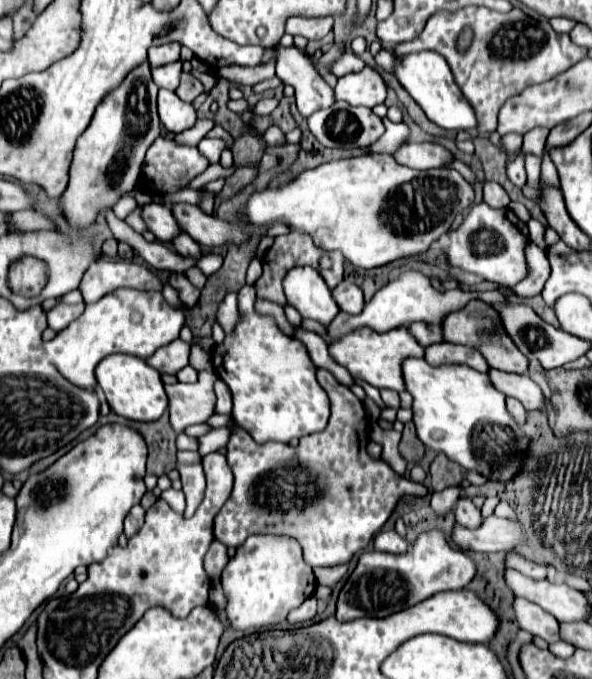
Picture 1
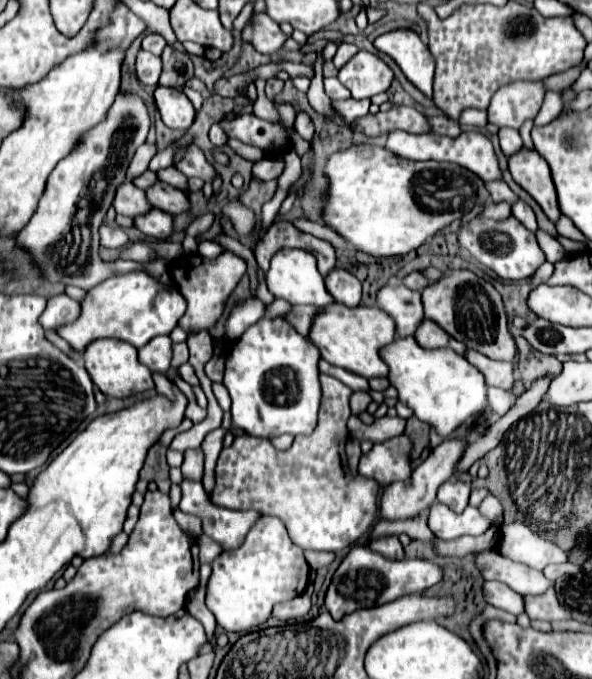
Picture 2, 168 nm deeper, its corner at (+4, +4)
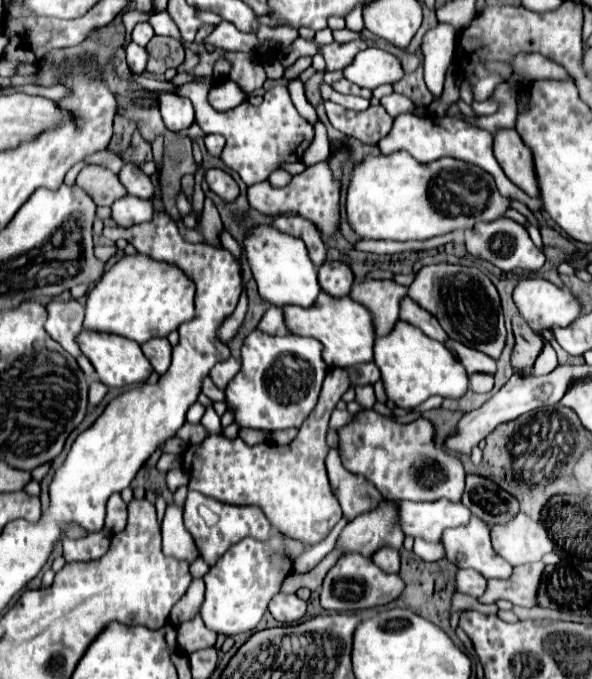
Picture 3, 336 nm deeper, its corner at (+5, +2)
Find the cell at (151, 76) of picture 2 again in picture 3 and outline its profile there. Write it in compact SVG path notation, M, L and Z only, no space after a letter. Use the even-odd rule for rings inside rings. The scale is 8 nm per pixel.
M130 42L126 46L126 60L128 60L128 66L134 74L144 74L146 64L148 64L148 52L144 48L140 48L138 44Z

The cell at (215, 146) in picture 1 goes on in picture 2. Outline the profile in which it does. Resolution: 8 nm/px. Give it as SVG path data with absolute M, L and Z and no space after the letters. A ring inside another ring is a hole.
M213 124L213 126L211 126L209 138L211 138L211 142L213 142L215 146L225 146L225 144L227 144L227 134L225 134L225 130L223 130L219 124Z

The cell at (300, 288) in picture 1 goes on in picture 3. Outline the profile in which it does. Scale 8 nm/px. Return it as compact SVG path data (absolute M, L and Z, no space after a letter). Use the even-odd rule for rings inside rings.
M256 226L250 228L248 236L244 238L244 246L248 252L248 262L254 274L254 280L258 284L258 292L264 300L268 300L274 306L302 306L310 308L318 294L318 278L316 278L316 266L312 264L308 250L304 242L284 236L282 232L276 232L272 226Z

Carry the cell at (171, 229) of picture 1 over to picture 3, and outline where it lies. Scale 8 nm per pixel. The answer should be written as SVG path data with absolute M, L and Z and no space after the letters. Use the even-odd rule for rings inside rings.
M96 164L86 166L78 174L76 182L80 182L80 186L84 186L84 188L88 188L88 192L92 192L92 198L96 200L98 206L112 206L116 200L120 200L128 194L116 174L112 174L108 168L96 166Z

